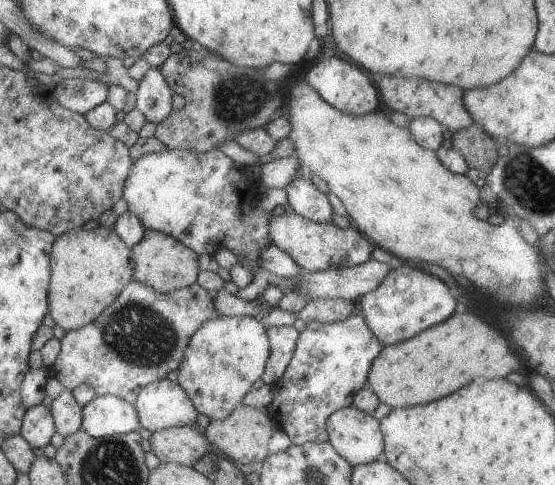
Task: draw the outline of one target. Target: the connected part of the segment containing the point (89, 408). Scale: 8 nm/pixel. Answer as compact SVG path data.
M114 395L96 396L83 406L81 428L90 436L128 434L140 426L136 407Z

